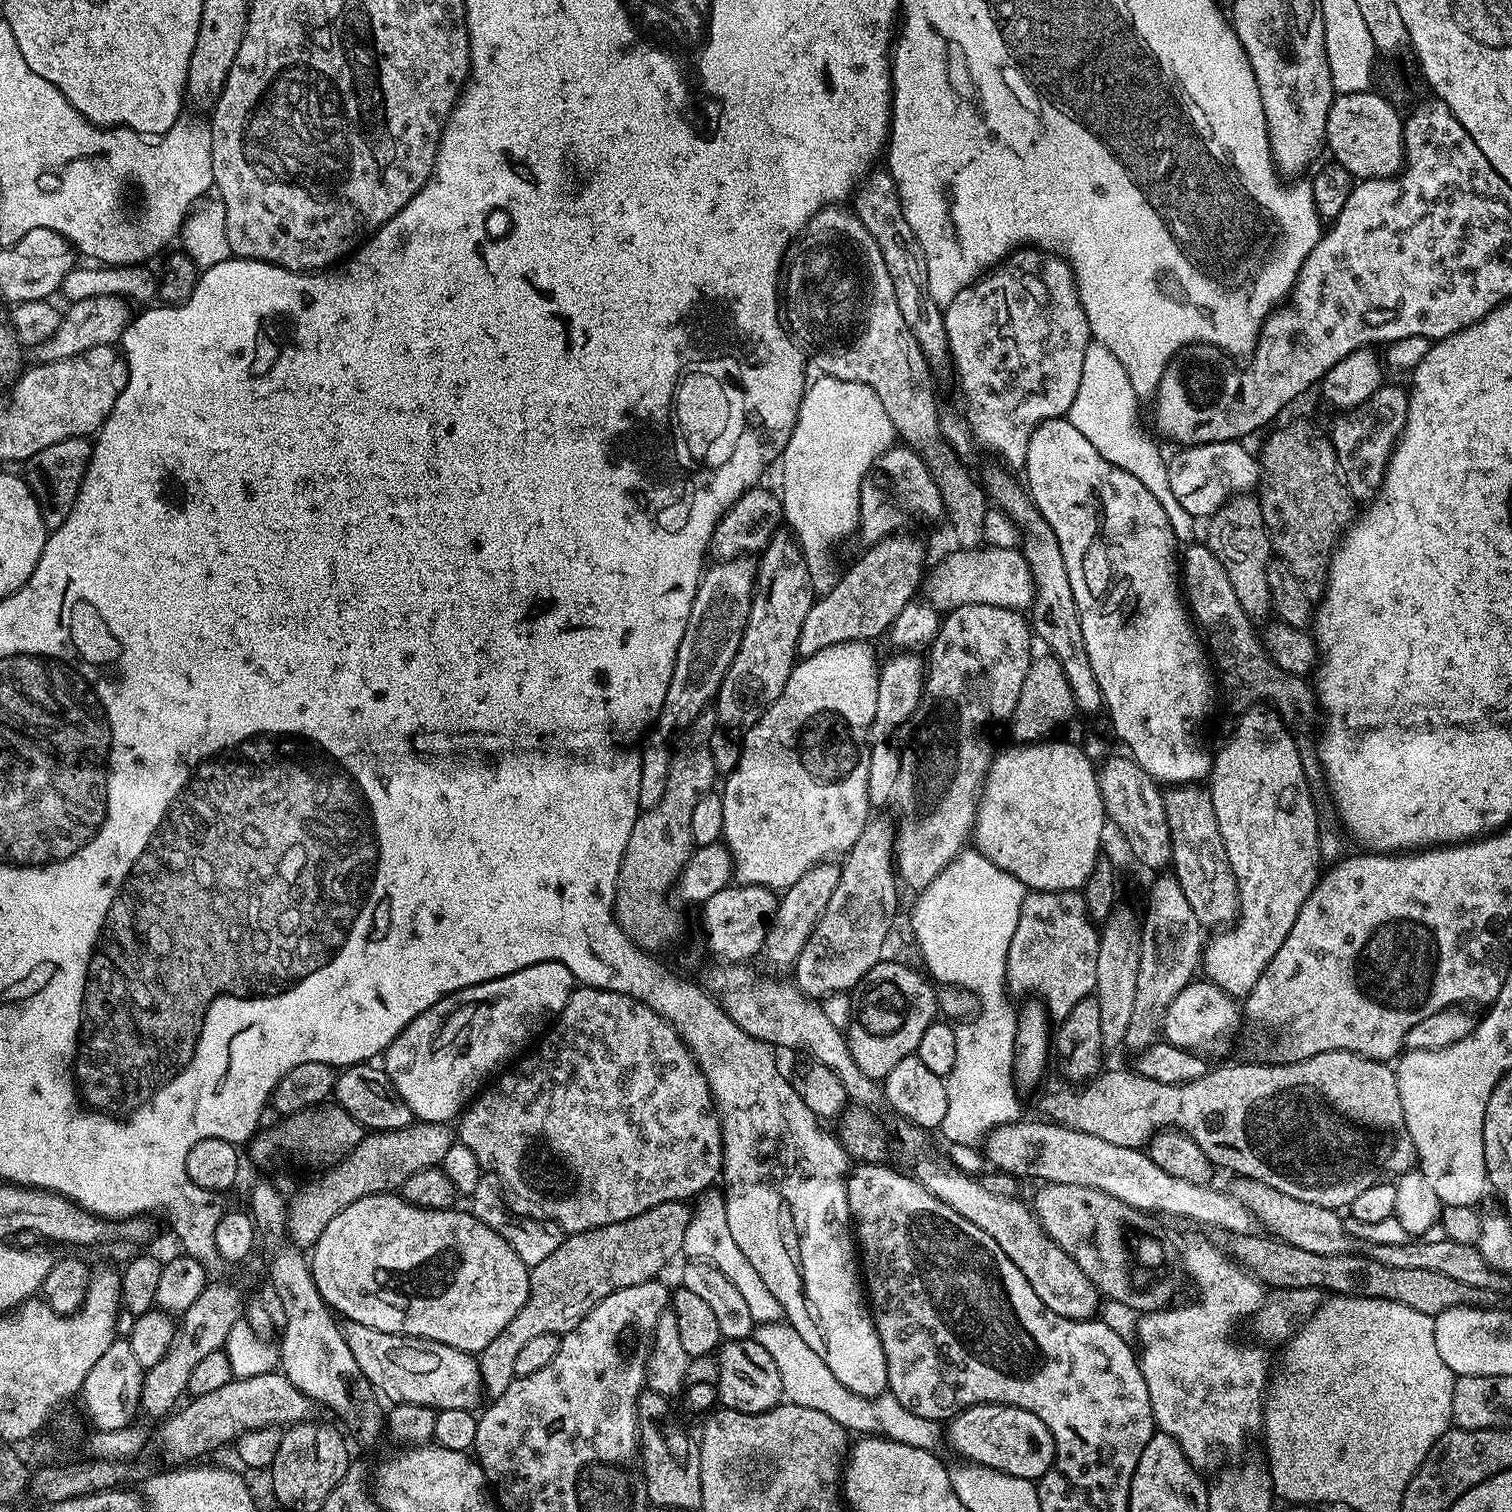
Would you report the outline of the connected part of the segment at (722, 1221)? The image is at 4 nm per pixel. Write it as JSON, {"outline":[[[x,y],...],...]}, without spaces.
{"outline":[[[709,1190],[697,1201],[690,1226],[686,1228],[686,1238],[682,1249],[683,1255],[692,1262],[703,1262],[714,1266],[726,1278],[730,1278],[731,1284],[742,1293],[742,1299],[747,1302],[750,1309],[750,1318],[754,1318],[757,1326],[762,1324],[777,1323],[783,1317],[784,1311],[770,1294],[770,1289],[766,1287],[766,1282],[758,1278],[758,1270],[750,1266],[750,1261],[742,1250],[738,1250],[738,1242],[734,1242],[733,1235],[730,1234],[730,1222],[726,1222],[726,1202],[724,1193],[720,1190]]]}

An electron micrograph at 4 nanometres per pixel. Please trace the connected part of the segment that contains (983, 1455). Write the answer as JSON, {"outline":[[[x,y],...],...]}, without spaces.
{"outline":[[[976,1404],[973,1408],[965,1408],[952,1417],[947,1428],[948,1440],[952,1443],[953,1450],[958,1455],[965,1456],[963,1458],[965,1461],[981,1464],[1018,1478],[1039,1481],[1056,1459],[1054,1440],[1050,1430],[1042,1422],[1042,1418],[1009,1404]]]}

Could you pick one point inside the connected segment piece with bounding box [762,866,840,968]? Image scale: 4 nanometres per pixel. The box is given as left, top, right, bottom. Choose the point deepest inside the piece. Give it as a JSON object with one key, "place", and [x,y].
{"place":[797,914]}

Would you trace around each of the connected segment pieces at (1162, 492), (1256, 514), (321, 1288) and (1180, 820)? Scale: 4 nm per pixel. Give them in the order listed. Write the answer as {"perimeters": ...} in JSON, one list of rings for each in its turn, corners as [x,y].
{"perimeters":[[[[1089,343],[1086,358],[1082,358],[1082,382],[1078,382],[1078,394],[1074,394],[1074,402],[1066,418],[1106,462],[1138,478],[1138,482],[1142,482],[1142,486],[1146,486],[1146,490],[1158,498],[1162,510],[1166,510],[1170,518],[1177,545],[1187,546],[1197,539],[1197,517],[1190,515],[1186,506],[1174,498],[1174,490],[1170,490],[1168,481],[1166,460],[1160,457],[1159,450],[1144,433],[1140,425],[1140,411],[1141,405],[1134,394],[1134,386],[1130,386],[1130,378],[1122,362],[1118,362],[1118,358],[1114,358],[1104,344]]],[[[1244,496],[1219,508],[1207,521],[1208,548],[1226,566],[1226,574],[1230,577],[1230,586],[1234,586],[1234,595],[1242,602],[1242,610],[1253,622],[1261,622],[1273,611],[1272,587],[1268,581],[1268,566],[1274,559],[1272,543],[1266,530],[1266,522],[1262,518],[1260,501]]],[[[379,1192],[377,1196],[367,1196],[358,1198],[358,1202],[350,1202],[350,1206],[346,1206],[346,1210],[334,1214],[334,1218],[330,1218],[330,1226],[326,1226],[326,1230],[322,1230],[318,1242],[310,1249],[310,1255],[312,1255],[310,1267],[314,1282],[318,1286],[318,1294],[322,1294],[322,1298],[333,1313],[339,1314],[341,1317],[344,1315],[345,1321],[362,1322],[362,1326],[382,1330],[391,1336],[421,1336],[424,1340],[433,1340],[463,1352],[478,1354],[486,1346],[490,1346],[490,1342],[494,1342],[494,1338],[498,1338],[498,1334],[502,1334],[502,1330],[506,1330],[507,1324],[527,1303],[530,1269],[527,1264],[522,1262],[522,1258],[518,1258],[518,1254],[514,1254],[512,1247],[497,1232],[490,1230],[488,1226],[477,1220],[471,1211],[456,1211],[455,1207],[442,1210],[418,1208],[405,1200],[403,1196],[391,1192]]],[[[1176,788],[1165,795],[1166,818],[1172,834],[1170,866],[1176,870],[1174,879],[1180,884],[1182,894],[1186,894],[1186,902],[1190,902],[1190,910],[1194,910],[1201,926],[1231,925],[1240,912],[1240,886],[1226,854],[1226,842],[1222,842],[1222,830],[1218,830],[1212,797],[1196,788]]]]}

